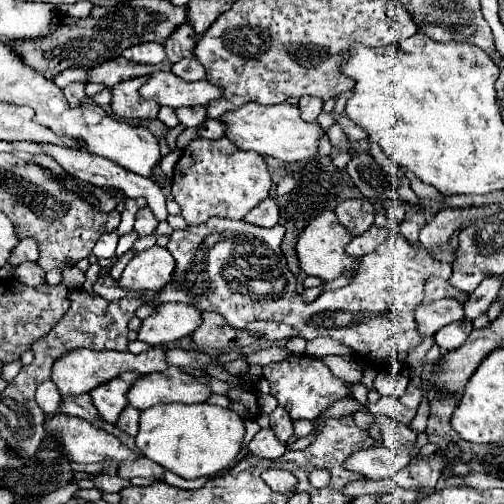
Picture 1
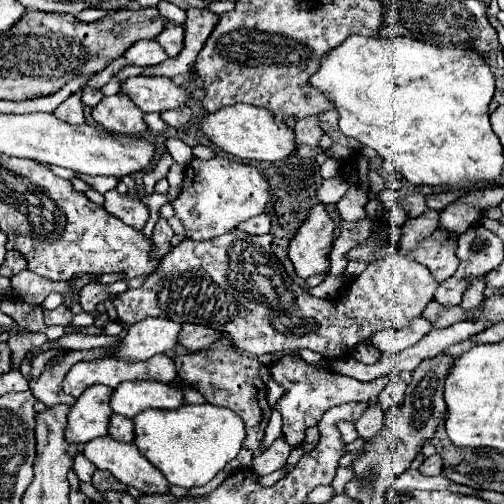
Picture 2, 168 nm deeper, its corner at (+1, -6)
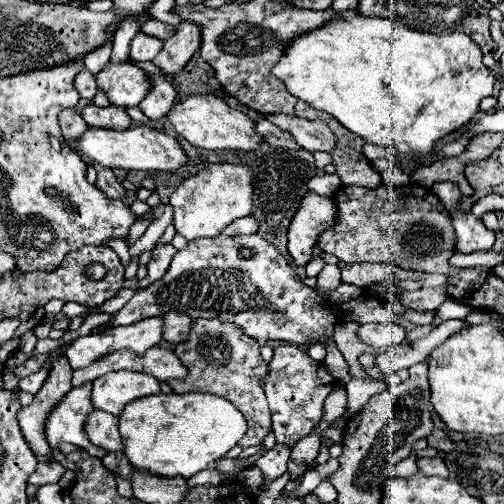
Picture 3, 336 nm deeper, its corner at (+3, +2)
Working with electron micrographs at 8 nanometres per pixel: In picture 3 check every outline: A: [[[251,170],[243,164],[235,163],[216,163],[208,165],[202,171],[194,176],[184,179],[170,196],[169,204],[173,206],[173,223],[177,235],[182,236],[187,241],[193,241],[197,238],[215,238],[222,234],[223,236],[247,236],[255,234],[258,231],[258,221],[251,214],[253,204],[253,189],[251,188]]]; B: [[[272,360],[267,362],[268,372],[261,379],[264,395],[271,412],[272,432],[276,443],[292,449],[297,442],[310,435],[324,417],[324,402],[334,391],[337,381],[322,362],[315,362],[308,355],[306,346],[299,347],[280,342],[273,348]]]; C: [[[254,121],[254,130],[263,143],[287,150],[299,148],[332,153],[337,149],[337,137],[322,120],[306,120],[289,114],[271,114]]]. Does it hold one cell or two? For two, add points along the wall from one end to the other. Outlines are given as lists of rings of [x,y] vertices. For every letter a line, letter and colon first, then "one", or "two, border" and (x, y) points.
A: two, border (248, 215), (235, 219), (221, 233)
B: one
C: two, border (266, 119), (287, 131), (299, 147)

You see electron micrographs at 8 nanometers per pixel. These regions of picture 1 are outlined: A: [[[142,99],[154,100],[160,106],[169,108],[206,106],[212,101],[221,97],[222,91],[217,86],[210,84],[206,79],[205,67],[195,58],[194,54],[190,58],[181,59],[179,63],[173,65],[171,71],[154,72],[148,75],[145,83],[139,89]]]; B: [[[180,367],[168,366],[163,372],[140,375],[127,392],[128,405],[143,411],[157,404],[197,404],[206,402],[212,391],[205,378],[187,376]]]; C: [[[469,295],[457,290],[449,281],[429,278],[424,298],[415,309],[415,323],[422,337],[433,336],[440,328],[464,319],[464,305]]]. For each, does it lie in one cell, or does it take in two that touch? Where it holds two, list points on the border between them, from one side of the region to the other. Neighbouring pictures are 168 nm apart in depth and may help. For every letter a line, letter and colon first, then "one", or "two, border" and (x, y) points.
A: two, border (169, 71), (187, 80), (205, 79)
B: one
C: two, border (423, 301), (452, 297), (464, 304)

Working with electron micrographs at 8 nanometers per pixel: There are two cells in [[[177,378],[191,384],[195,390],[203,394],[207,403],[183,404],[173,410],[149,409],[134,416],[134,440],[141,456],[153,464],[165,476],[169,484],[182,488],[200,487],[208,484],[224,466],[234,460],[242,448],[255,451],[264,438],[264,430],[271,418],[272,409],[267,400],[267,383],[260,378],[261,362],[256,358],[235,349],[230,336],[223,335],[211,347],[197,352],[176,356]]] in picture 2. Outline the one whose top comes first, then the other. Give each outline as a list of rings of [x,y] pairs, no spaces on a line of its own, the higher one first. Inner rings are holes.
[[[223,335],[209,348],[176,356],[174,362],[177,378],[191,384],[195,390],[203,394],[207,403],[228,408],[242,418],[246,432],[243,448],[250,451],[259,448],[272,413],[267,400],[267,383],[264,383],[259,375],[261,362],[247,353],[237,351],[228,335]]]
[[[210,403],[183,404],[173,410],[149,409],[133,418],[134,440],[141,456],[165,476],[169,484],[182,488],[208,484],[243,448],[245,424],[235,412]]]

